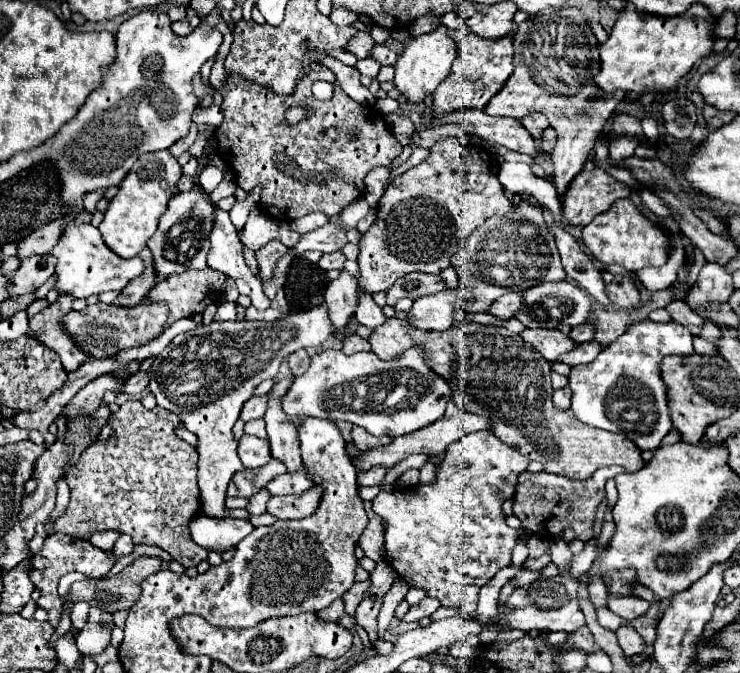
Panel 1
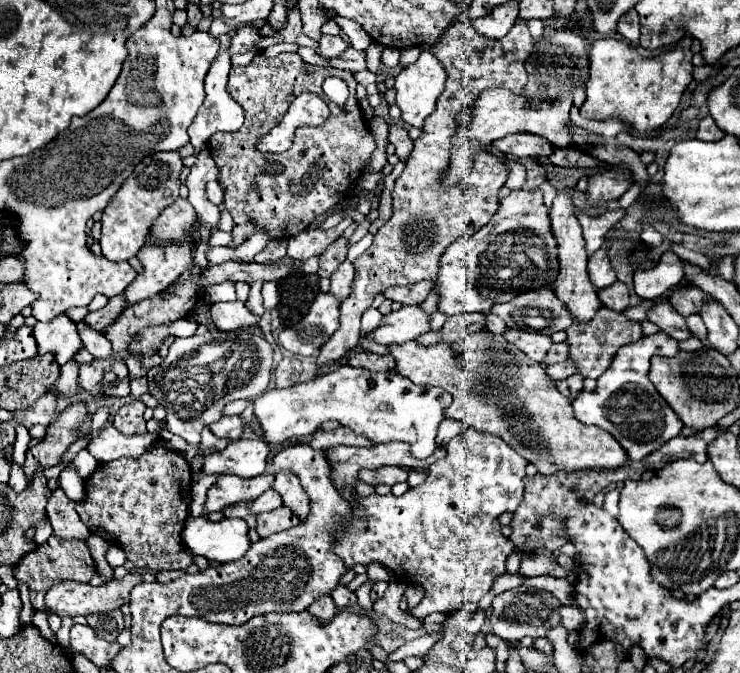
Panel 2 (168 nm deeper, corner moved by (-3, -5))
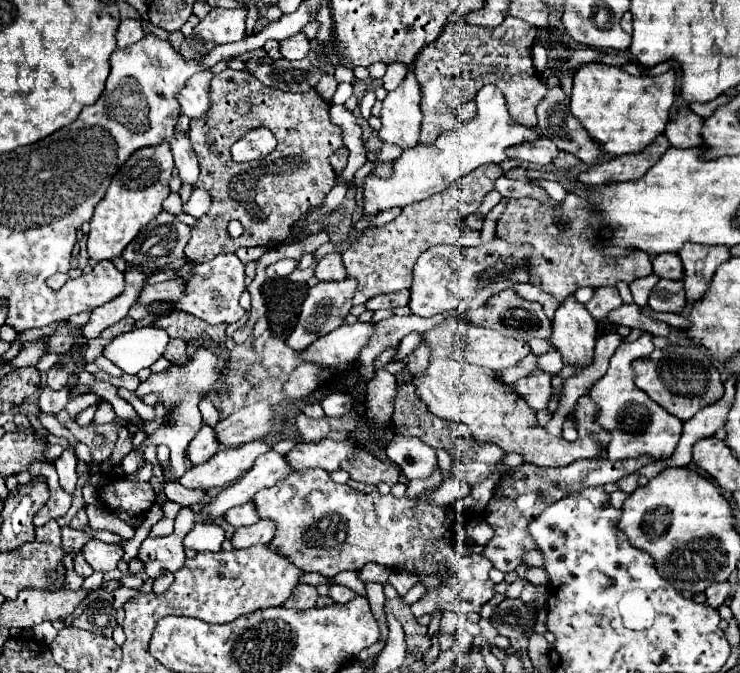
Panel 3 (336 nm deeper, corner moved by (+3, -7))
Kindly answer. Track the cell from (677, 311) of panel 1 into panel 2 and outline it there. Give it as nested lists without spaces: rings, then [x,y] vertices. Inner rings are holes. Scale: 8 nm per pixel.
[[[660,302],[656,304],[650,312],[648,312],[648,320],[658,324],[660,330],[664,330],[666,334],[670,334],[676,340],[686,340],[692,336],[690,328],[686,326],[686,318],[674,310],[674,306]]]

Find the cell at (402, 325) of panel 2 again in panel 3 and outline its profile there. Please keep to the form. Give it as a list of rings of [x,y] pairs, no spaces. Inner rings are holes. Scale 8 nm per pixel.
[[[344,324],[320,340],[312,342],[308,348],[298,352],[302,362],[320,364],[320,366],[338,366],[338,364],[350,364],[356,360],[356,354],[364,344],[368,342],[368,336],[372,334],[374,324]]]

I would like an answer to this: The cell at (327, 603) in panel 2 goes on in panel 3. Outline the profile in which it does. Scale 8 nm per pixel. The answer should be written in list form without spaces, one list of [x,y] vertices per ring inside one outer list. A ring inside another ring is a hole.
[[[298,584],[290,598],[284,602],[286,608],[294,608],[294,610],[308,610],[308,608],[314,608],[316,606],[316,598],[318,598],[318,592],[314,586],[308,586],[308,584]]]

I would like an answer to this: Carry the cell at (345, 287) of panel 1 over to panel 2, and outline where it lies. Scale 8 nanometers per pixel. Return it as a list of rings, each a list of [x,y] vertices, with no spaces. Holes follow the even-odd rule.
[[[342,262],[342,266],[330,276],[330,280],[332,280],[330,294],[342,302],[350,294],[352,278],[354,278],[354,266],[350,262]]]

